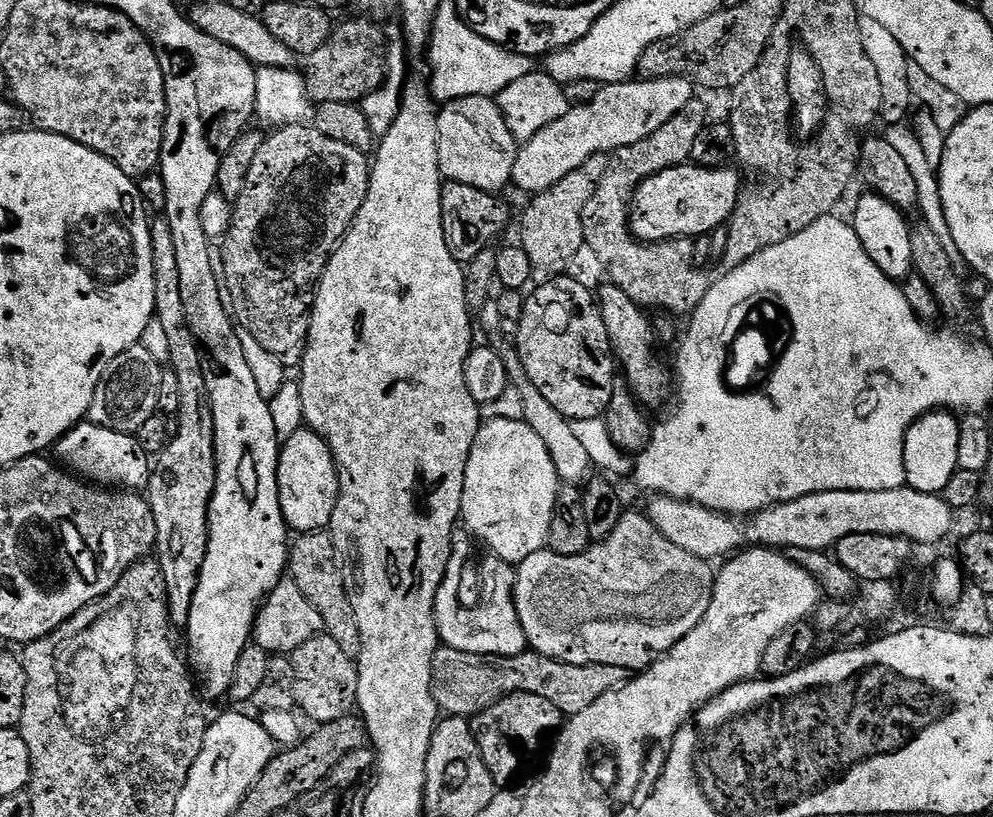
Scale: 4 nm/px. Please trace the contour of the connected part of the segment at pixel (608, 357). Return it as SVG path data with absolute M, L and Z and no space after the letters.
M565 274L559 276L556 280L551 280L545 284L539 285L535 290L536 293L529 295L524 301L524 313L522 314L521 326L518 329L518 334L514 337L514 347L518 355L520 355L522 366L525 367L526 374L529 375L530 381L534 382L534 386L542 392L542 397L550 402L550 406L554 408L559 414L562 414L565 419L571 422L599 420L607 413L612 406L612 397L617 395L618 388L616 388L616 372L618 376L618 364L614 359L612 351L612 343L606 334L606 322L602 322L602 314L600 313L600 305L597 297L584 284L579 284L576 280L571 280L571 275Z

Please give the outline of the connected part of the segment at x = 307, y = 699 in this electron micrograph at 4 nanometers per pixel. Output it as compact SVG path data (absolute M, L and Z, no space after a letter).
M321 634L310 638L302 646L298 646L290 653L290 659L294 666L294 678L296 679L296 708L304 711L313 721L313 725L329 724L338 718L349 715L356 708L356 695L358 694L358 682L360 675L356 669L357 661L334 638L327 634Z

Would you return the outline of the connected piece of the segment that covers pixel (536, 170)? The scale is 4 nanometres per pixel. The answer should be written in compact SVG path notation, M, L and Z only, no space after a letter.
M685 76L657 80L633 78L623 84L603 85L594 102L569 107L558 122L552 122L534 138L523 141L516 154L512 184L527 194L550 190L590 158L613 154L620 147L634 146L634 142L642 142L642 138L654 134L692 101L692 91L694 85Z

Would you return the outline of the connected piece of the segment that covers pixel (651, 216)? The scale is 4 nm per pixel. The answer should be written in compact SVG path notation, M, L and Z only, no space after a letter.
M689 162L646 178L632 200L633 235L645 244L661 244L663 240L682 240L696 236L704 238L717 228L725 227L742 195L742 188L741 173L735 167L724 167L728 166L701 166Z

